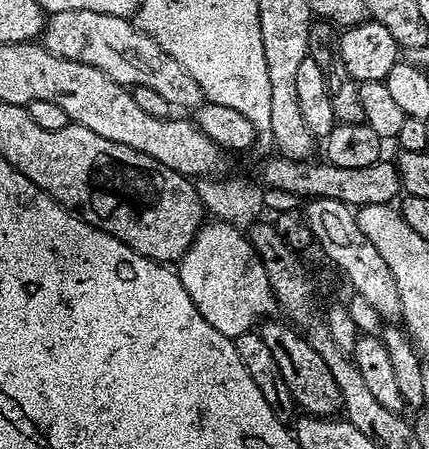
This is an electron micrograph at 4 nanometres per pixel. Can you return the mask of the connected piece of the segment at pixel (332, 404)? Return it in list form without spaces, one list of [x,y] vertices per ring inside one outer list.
[[[274,319],[263,321],[258,332],[273,353],[274,360],[278,362],[278,368],[282,371],[287,388],[290,389],[293,402],[309,417],[335,417],[343,409],[343,402],[330,368],[323,363],[322,356],[318,355],[294,326]]]

